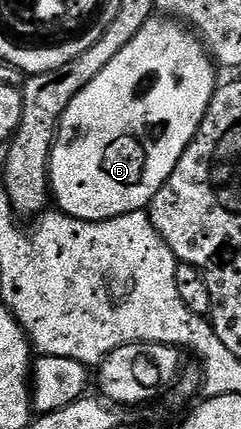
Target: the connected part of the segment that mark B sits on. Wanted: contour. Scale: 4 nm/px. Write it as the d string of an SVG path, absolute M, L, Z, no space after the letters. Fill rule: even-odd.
M154 18L148 20L143 26L143 30L139 30L139 34L135 34L135 38L131 38L131 42L127 42L127 46L123 46L123 50L119 50L116 58L107 66L103 66L103 70L99 70L99 74L95 74L95 78L91 78L91 82L87 82L87 86L83 86L83 90L79 90L79 94L75 94L71 106L67 106L67 110L59 122L49 159L49 190L56 207L71 218L80 220L110 220L119 218L123 214L148 209L149 203L153 201L155 194L159 194L163 182L167 182L171 170L175 170L179 158L183 158L187 146L195 138L195 134L207 114L211 98L219 87L217 75L219 75L218 69L205 45L180 19Z

